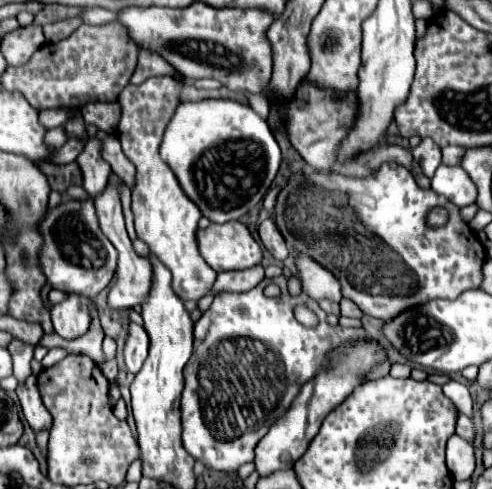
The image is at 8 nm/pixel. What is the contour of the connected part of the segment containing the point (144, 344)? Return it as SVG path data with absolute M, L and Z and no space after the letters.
M130 323L130 333L126 339L126 347L124 347L124 359L128 369L136 375L140 371L140 367L144 365L148 357L148 339L146 339L146 331L144 327Z

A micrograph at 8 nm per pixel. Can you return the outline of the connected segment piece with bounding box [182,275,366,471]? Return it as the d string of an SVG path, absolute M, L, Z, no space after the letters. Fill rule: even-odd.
M280 275L276 279L264 279L260 285L246 293L228 293L222 291L212 301L210 309L198 319L194 325L194 353L184 367L186 387L182 393L182 443L184 449L194 457L202 459L206 467L216 471L238 471L240 465L254 459L254 449L258 441L268 433L272 423L280 419L290 407L292 399L298 395L300 387L312 379L324 365L328 349L342 345L344 341L360 341L366 333L362 329L344 329L330 327L326 323L326 313L318 303L310 301L308 295L300 293L298 297L290 297L286 289L286 277ZM266 285L278 285L280 297L266 297ZM306 305L316 313L318 325L304 327L294 317L294 307Z

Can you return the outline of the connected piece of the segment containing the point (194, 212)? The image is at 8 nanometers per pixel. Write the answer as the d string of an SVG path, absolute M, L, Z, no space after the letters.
M168 75L150 77L140 85L126 85L118 101L122 105L122 119L116 129L124 155L136 165L136 187L132 189L132 211L138 239L142 239L150 255L154 255L172 273L172 289L182 301L198 301L212 291L216 271L202 261L196 245L198 219L202 217L196 205L188 201L180 189L174 173L162 161L158 149L166 125L170 123L176 105L185 99L185 84Z

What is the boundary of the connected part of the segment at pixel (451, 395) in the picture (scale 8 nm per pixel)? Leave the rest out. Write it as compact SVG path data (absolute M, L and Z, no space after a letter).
M450 381L442 389L444 389L444 395L448 399L452 399L452 403L458 407L460 413L468 415L470 419L474 417L474 413L472 413L472 399L470 399L470 393L468 393L468 387L466 385L456 383L456 381Z

